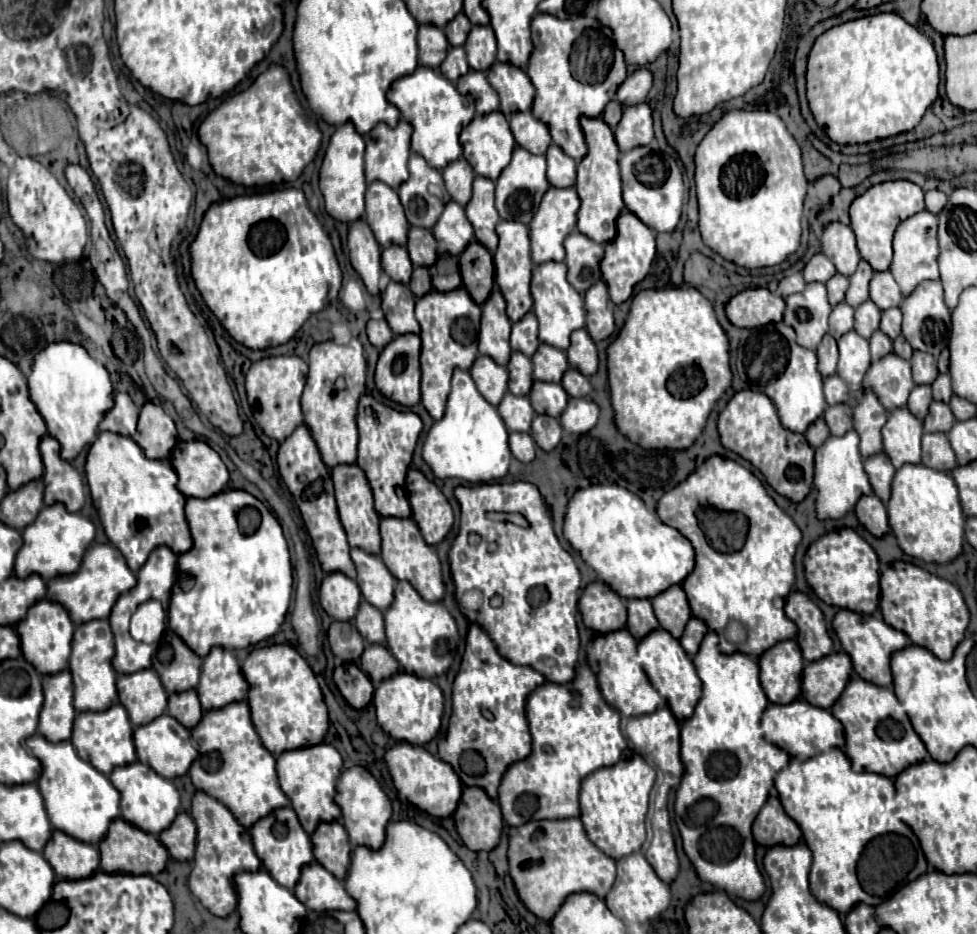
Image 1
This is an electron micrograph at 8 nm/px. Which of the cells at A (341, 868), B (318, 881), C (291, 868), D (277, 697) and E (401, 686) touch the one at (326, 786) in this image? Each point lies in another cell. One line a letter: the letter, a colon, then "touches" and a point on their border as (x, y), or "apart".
A: touches (325, 822)
B: apart
C: touches (299, 820)
D: touches (301, 748)
E: apart

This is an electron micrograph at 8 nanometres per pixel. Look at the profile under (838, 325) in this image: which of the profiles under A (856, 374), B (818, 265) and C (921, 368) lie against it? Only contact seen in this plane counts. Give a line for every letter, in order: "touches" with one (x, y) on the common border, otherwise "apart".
A: touches (845, 334)
B: apart
C: apart

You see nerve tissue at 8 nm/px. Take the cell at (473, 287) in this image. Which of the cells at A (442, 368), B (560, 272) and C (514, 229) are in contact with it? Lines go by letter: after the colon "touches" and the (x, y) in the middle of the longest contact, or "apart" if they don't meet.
A: touches (471, 296)
B: apart
C: touches (494, 268)

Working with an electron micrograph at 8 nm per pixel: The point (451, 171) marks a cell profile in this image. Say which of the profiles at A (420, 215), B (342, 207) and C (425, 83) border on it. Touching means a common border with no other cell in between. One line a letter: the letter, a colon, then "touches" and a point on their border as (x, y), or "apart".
A: touches (442, 178)
B: apart
C: touches (451, 162)

